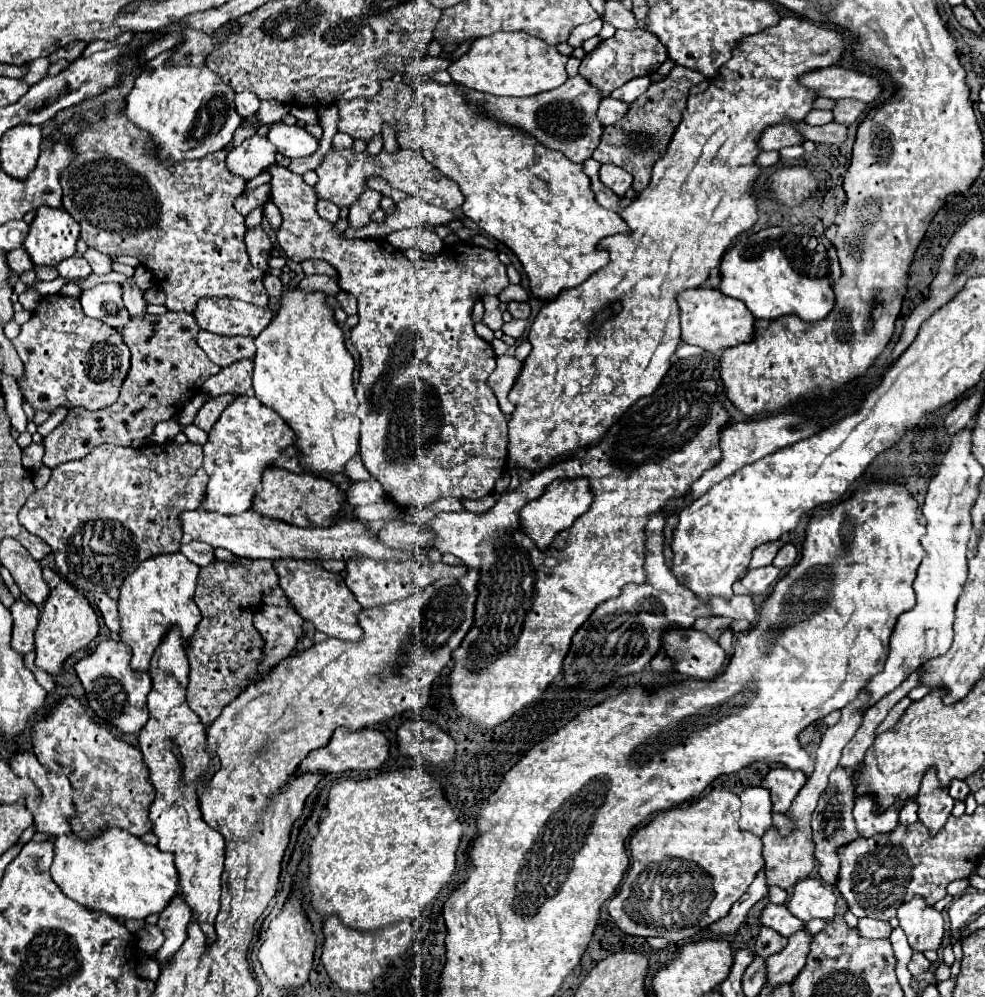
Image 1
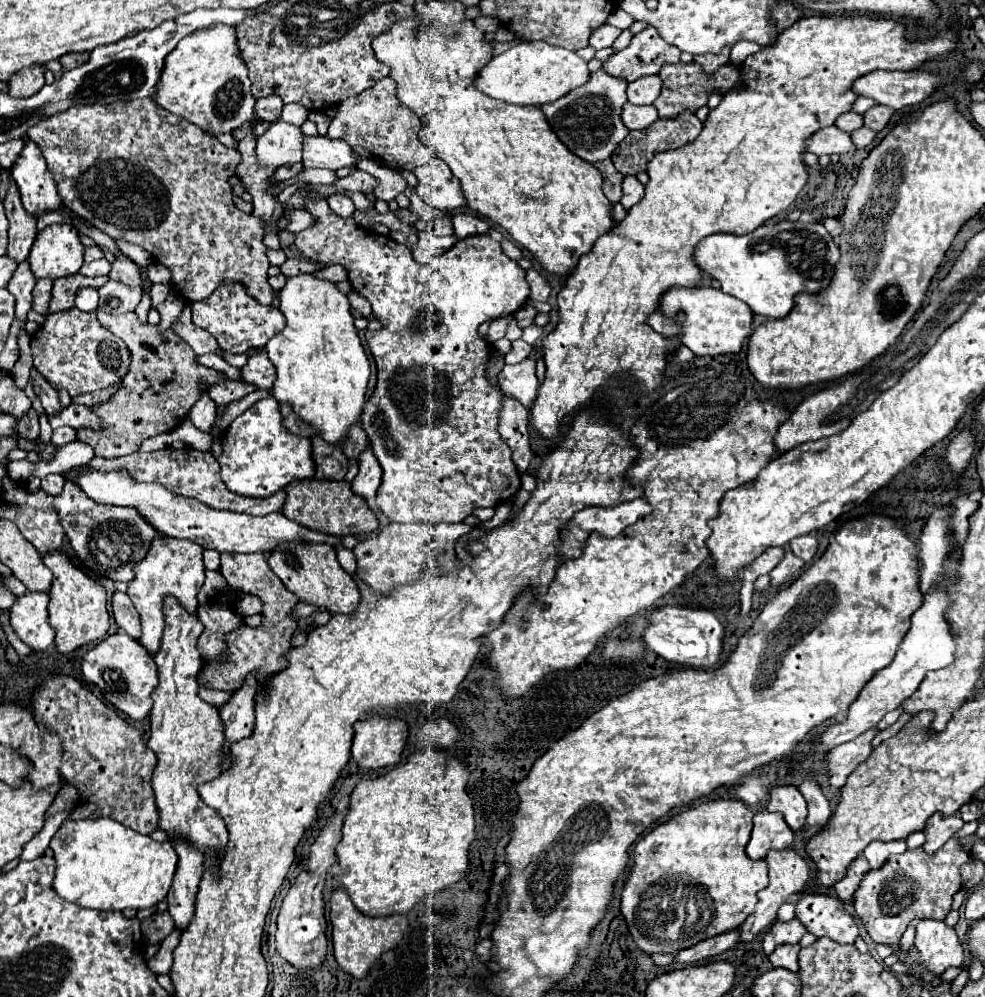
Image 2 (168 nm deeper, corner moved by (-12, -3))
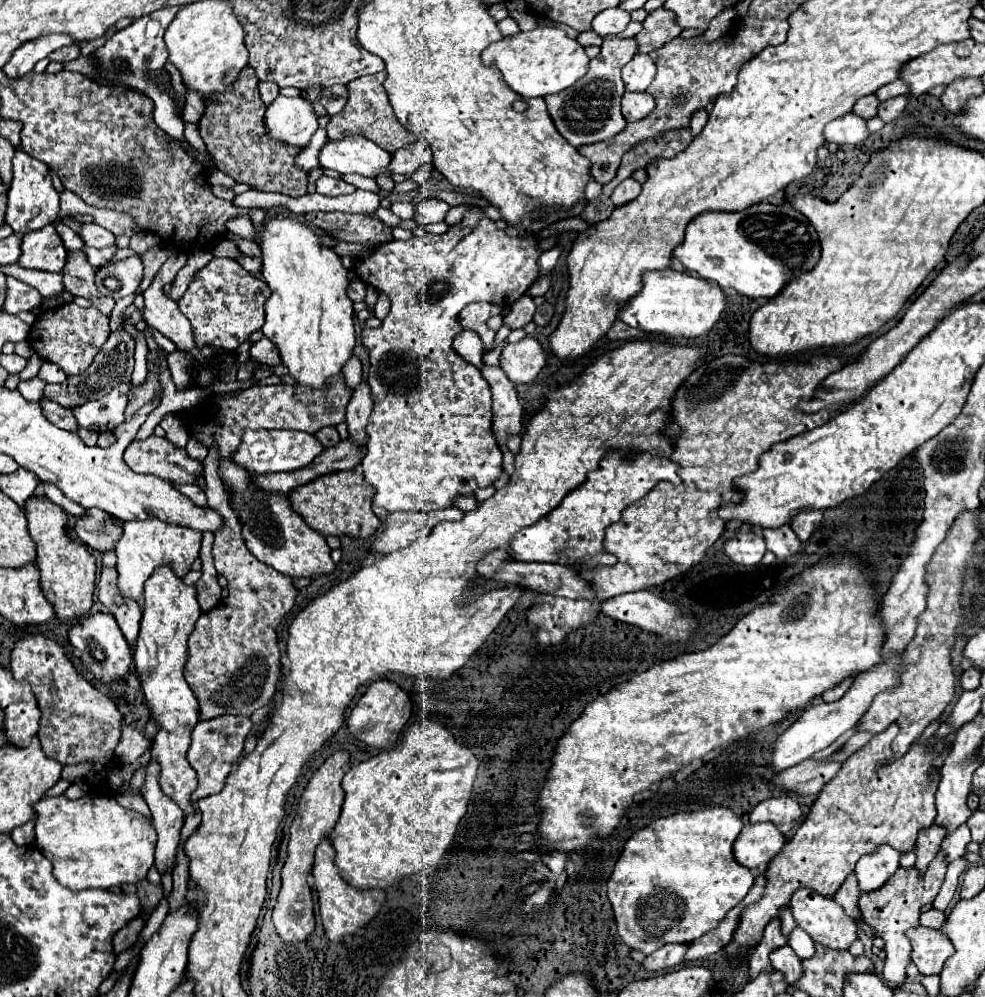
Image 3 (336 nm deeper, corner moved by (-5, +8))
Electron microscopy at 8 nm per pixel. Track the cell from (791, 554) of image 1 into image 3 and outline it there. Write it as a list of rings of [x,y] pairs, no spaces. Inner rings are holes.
[[[801,511],[799,515],[793,517],[791,529],[797,533],[801,541],[807,541],[811,533],[817,529],[817,525],[821,523],[821,519],[823,519],[823,511]]]

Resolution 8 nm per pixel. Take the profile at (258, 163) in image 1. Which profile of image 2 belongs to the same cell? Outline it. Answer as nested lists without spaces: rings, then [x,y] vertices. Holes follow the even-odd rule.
[[[282,120],[274,122],[256,142],[256,160],[264,166],[278,168],[302,160],[302,130]]]

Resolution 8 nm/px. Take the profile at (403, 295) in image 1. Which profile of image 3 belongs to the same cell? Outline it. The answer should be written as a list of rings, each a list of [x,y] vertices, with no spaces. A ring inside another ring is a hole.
[[[473,207],[469,211],[463,213],[463,219],[455,225],[451,225],[447,229],[447,233],[443,235],[413,235],[407,241],[391,241],[391,243],[383,243],[383,247],[373,249],[369,255],[359,257],[355,263],[355,271],[361,277],[361,281],[371,283],[377,291],[387,293],[391,299],[391,311],[389,315],[383,319],[379,329],[365,329],[363,331],[363,345],[369,349],[371,355],[371,369],[369,369],[369,387],[371,387],[371,395],[375,401],[375,409],[371,413],[369,425],[367,425],[367,455],[363,457],[363,475],[365,481],[375,487],[375,497],[373,497],[373,505],[383,507],[385,511],[393,513],[393,511],[433,511],[433,509],[443,509],[451,505],[451,499],[455,495],[471,495],[477,487],[487,487],[491,485],[499,473],[501,473],[501,451],[497,447],[497,441],[493,437],[491,431],[491,417],[493,417],[493,409],[491,409],[491,389],[487,385],[487,381],[483,379],[483,375],[479,373],[477,367],[473,367],[471,363],[467,363],[461,355],[457,355],[451,347],[453,339],[457,333],[461,333],[461,325],[459,325],[459,311],[475,302],[488,302],[499,305],[501,307],[510,306],[519,297],[523,297],[527,293],[527,289],[533,285],[533,281],[539,277],[539,255],[543,251],[537,247],[537,241],[531,237],[531,233],[527,229],[513,229],[509,227],[509,233],[497,229],[495,221],[491,221],[489,217],[485,217],[485,213],[479,207]]]

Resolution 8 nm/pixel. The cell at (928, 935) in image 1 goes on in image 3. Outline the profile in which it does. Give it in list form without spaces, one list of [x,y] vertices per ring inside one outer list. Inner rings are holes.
[[[917,927],[911,929],[907,935],[913,945],[911,961],[917,965],[921,975],[939,975],[943,963],[955,953],[955,947],[941,931]]]

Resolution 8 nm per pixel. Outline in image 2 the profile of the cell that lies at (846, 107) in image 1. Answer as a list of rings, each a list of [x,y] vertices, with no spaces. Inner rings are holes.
[[[872,106],[864,116],[864,126],[874,130],[874,132],[880,132],[882,128],[886,128],[886,124],[890,122],[894,110],[890,110],[888,106]]]

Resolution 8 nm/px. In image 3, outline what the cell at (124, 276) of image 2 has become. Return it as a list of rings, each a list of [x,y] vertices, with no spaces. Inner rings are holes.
[[[83,223],[79,237],[83,239],[83,243],[87,247],[107,247],[107,245],[115,245],[115,235],[109,233],[107,229],[99,227],[97,223]]]

